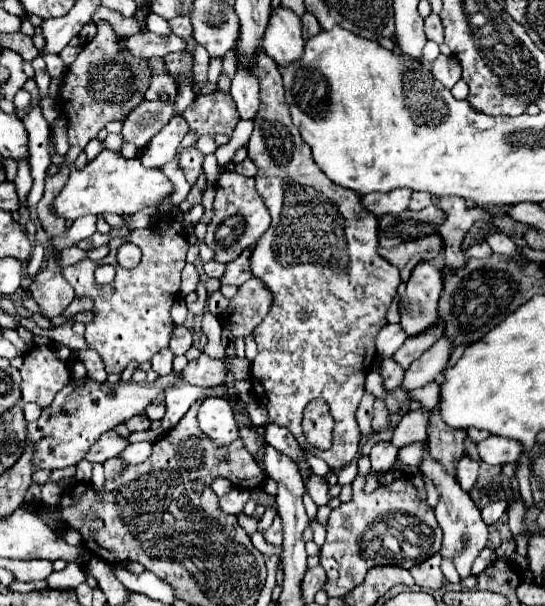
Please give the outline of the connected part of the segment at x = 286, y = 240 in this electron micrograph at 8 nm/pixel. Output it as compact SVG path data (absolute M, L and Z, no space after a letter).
M259 45L255 73L261 87L261 105L255 129L247 143L257 165L257 191L271 213L271 227L257 241L251 255L255 277L267 283L275 301L267 317L257 325L257 357L251 363L255 397L267 407L271 423L289 429L299 445L319 455L303 437L303 409L313 399L323 399L335 421L333 445L321 451L321 459L339 471L359 451L359 427L355 411L365 393L365 375L377 357L375 339L385 327L387 311L401 285L399 269L377 253L377 219L363 209L361 197L325 177L311 159L291 123L283 97L279 65Z

